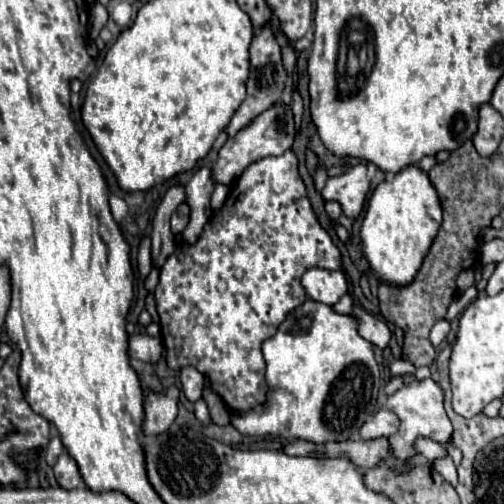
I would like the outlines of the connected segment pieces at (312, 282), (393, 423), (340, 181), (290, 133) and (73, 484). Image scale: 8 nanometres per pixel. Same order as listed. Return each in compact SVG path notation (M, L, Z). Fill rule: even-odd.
M323 268L307 270L307 274L303 276L303 286L313 300L329 304L329 306L333 306L349 290L345 272L341 272L341 270L331 272L331 270L323 270Z
M379 410L375 412L359 430L359 436L363 440L373 440L373 438L381 438L381 436L391 436L399 430L399 418L395 412L391 410Z
M357 164L349 172L341 176L327 178L325 188L321 190L325 200L337 200L343 208L343 214L349 218L357 218L363 210L365 196L369 192L369 178L367 178L367 164Z
M277 102L269 110L261 112L251 124L247 124L245 128L241 128L233 138L229 138L225 142L225 146L219 150L219 160L213 164L215 182L223 182L223 184L231 186L235 182L235 178L239 178L239 174L251 162L257 162L259 158L283 154L285 150L291 148L293 140L295 140L295 120L293 120L291 104Z
M63 452L63 454L57 458L57 462L55 462L55 466L53 466L53 472L55 472L55 478L57 478L59 486L63 486L63 488L67 488L67 490L79 488L81 482L83 482L83 478L81 478L81 474L79 474L79 468L77 468L77 462L75 462L67 452Z

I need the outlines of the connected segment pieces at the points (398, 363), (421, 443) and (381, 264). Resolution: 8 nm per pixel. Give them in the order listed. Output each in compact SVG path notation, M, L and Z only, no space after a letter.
M399 356L397 360L391 362L391 374L393 376L397 376L397 374L413 374L413 372L415 372L415 366L409 360L405 360L403 356Z
M417 438L417 440L413 442L413 448L417 450L417 454L421 454L421 456L425 456L425 458L429 458L429 460L441 458L441 456L445 454L443 446L437 444L437 442L433 442L431 438Z
M409 164L393 178L383 180L369 200L369 210L361 226L363 252L379 278L397 286L411 282L441 228L441 220L443 212L437 188L423 168Z

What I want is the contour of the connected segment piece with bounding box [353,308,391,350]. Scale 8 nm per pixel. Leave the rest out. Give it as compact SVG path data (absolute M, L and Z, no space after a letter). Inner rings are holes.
M353 308L353 316L359 318L359 334L369 340L373 346L385 350L389 346L391 340L391 332L387 328L387 324L381 318L369 316L367 312L363 312L361 308Z

